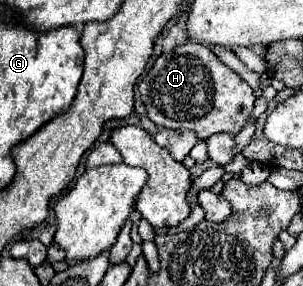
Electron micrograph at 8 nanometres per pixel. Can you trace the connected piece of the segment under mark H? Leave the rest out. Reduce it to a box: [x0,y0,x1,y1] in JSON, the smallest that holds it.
[139,42,255,140]

